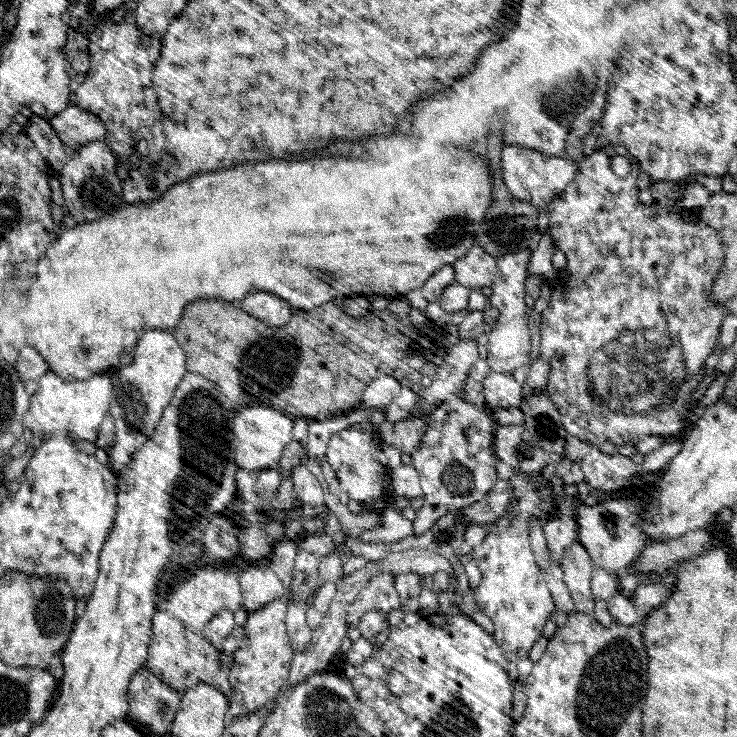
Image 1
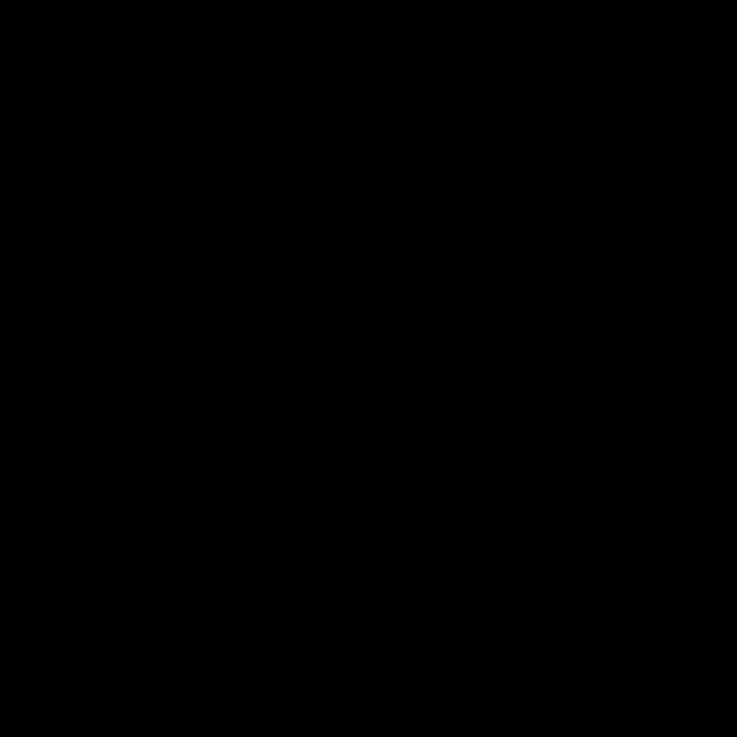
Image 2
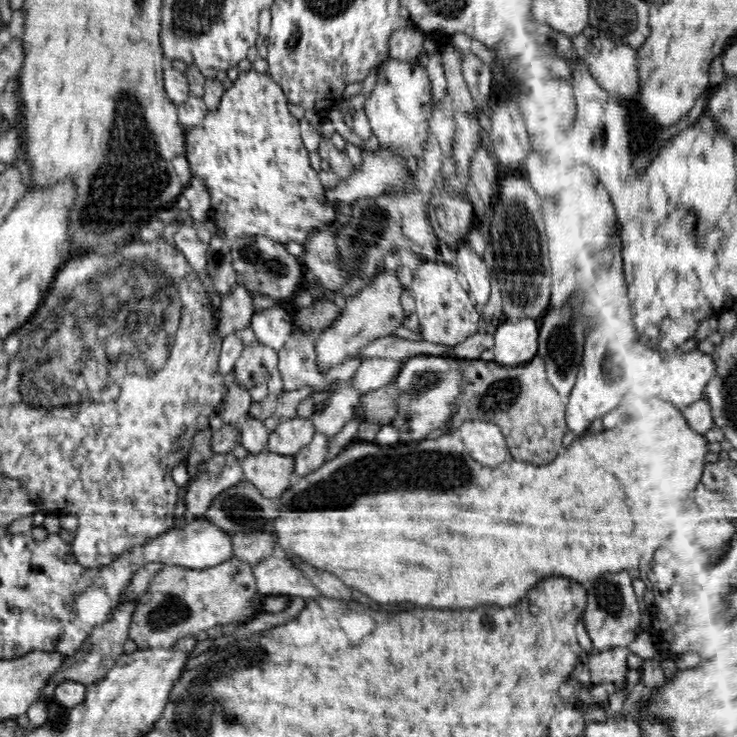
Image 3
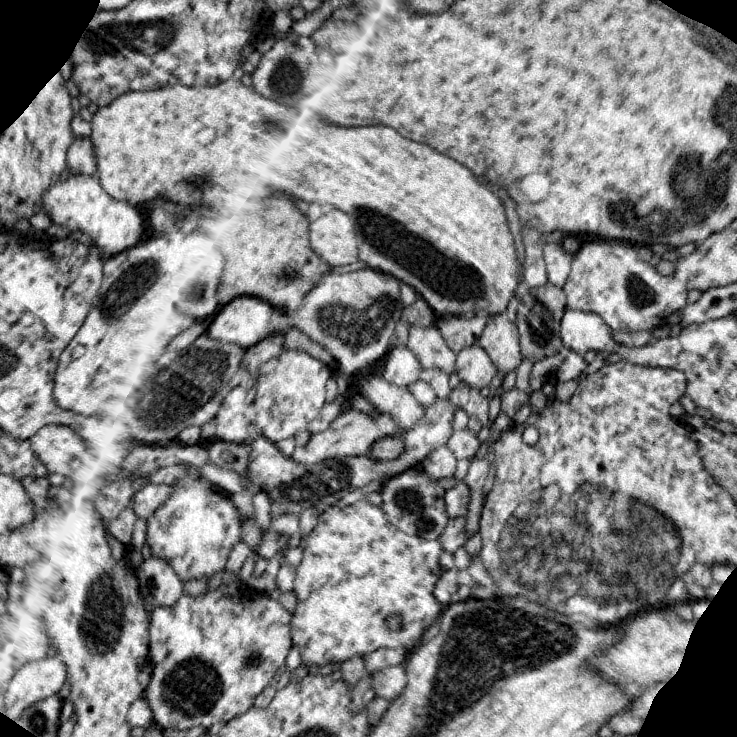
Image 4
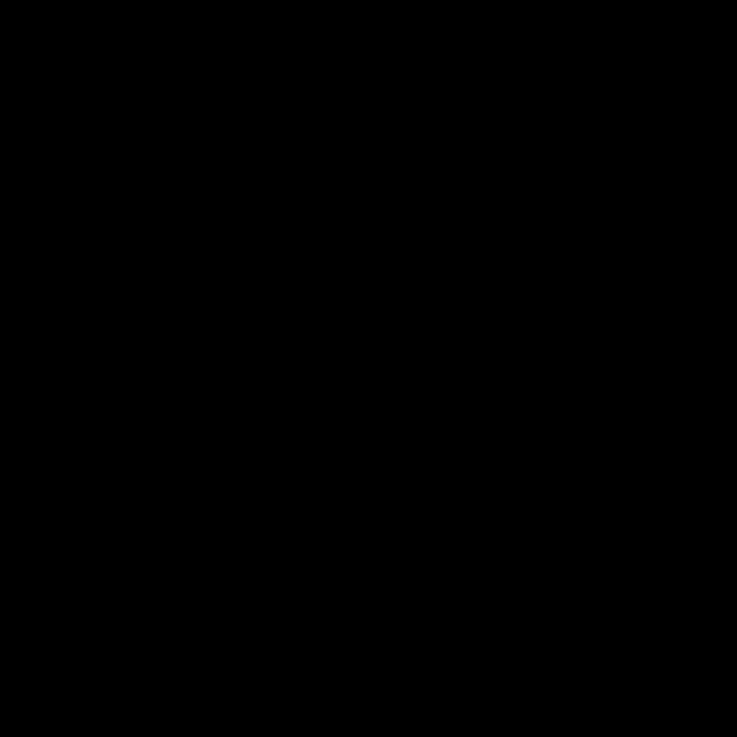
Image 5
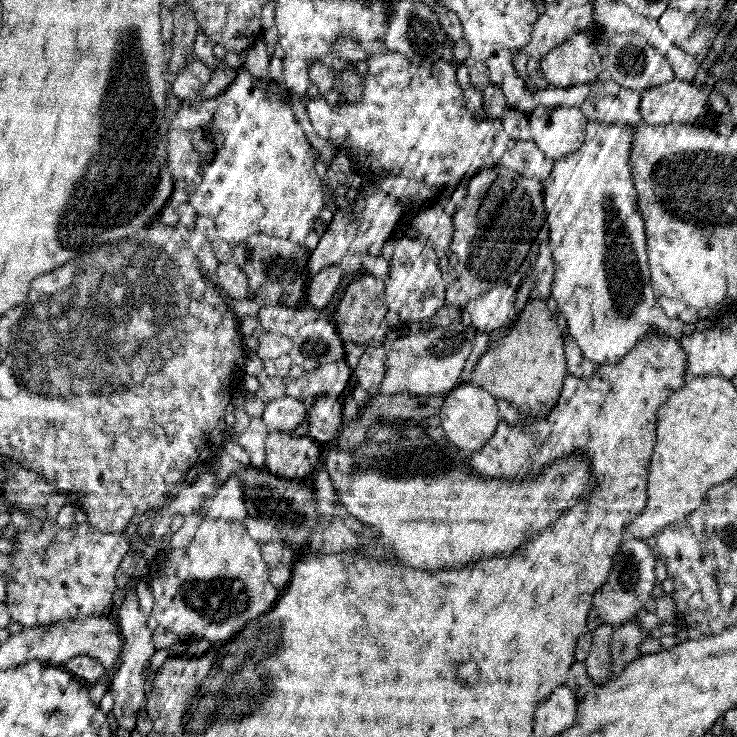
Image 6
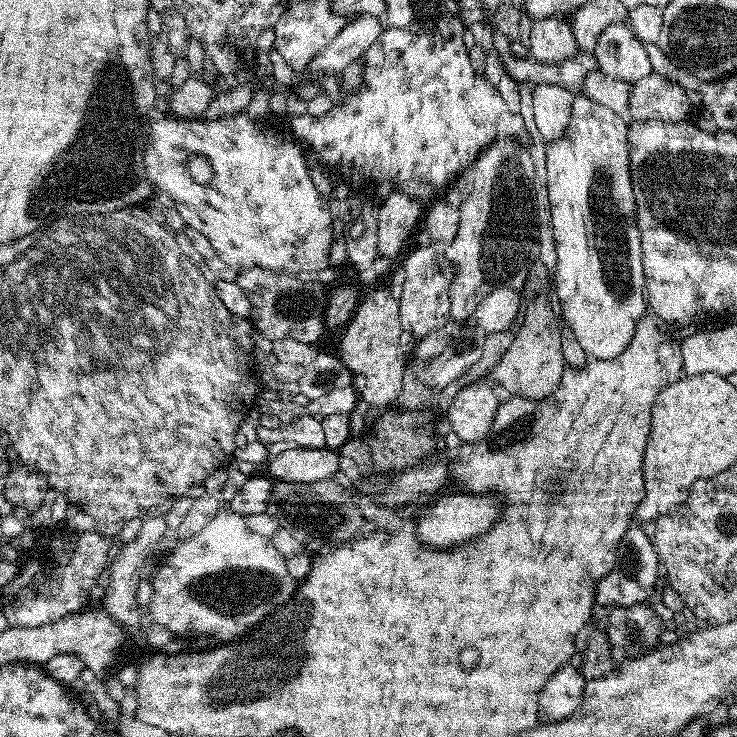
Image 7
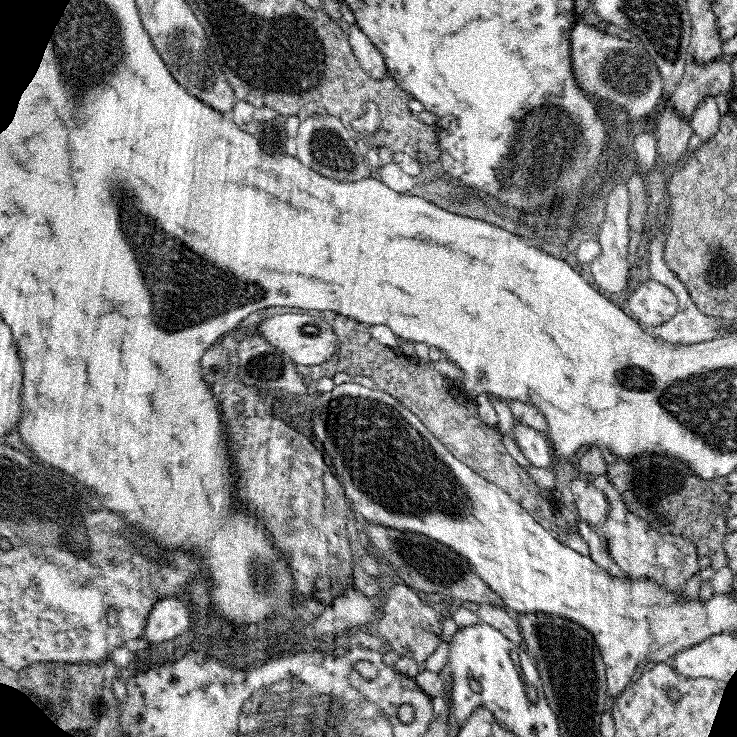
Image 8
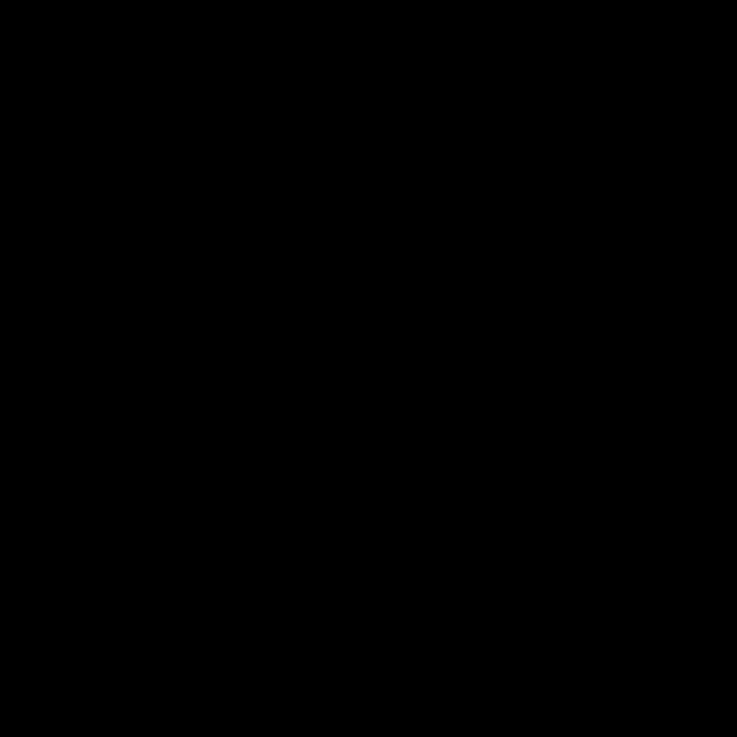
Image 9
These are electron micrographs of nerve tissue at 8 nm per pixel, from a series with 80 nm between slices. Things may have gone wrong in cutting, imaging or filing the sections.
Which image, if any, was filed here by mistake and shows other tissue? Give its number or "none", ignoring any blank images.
8

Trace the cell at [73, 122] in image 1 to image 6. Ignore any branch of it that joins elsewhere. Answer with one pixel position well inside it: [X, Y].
[599, 664]

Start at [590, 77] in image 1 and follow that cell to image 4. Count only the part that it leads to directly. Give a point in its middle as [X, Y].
[607, 279]

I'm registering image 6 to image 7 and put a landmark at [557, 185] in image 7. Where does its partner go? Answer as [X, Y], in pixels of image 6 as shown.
[562, 193]

